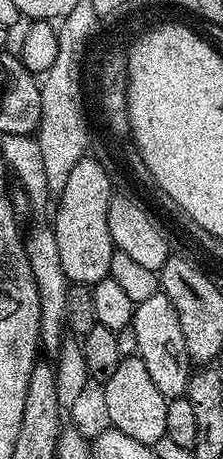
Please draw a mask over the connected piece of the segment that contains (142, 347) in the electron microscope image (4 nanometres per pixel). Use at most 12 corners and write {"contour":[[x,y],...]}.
{"contour":[[162,291],[134,305],[138,356],[160,394],[184,396],[192,361]]}

